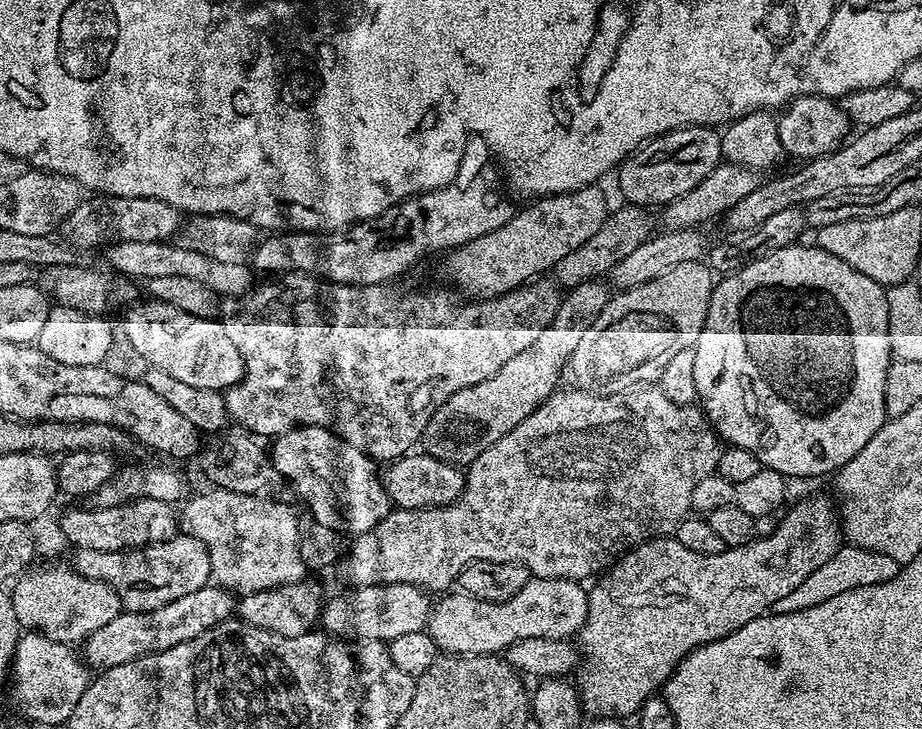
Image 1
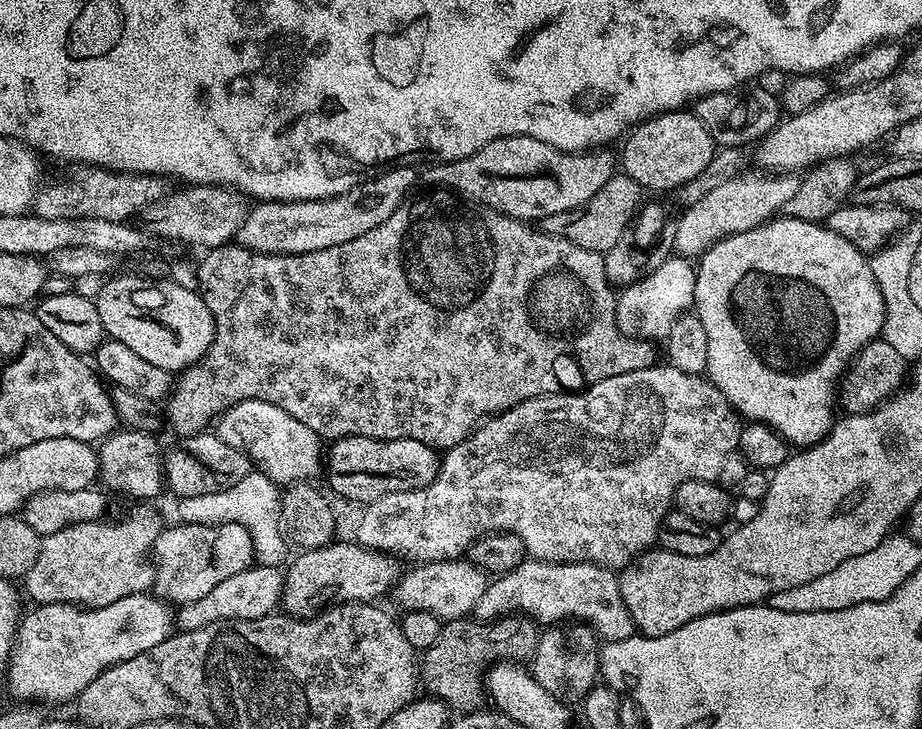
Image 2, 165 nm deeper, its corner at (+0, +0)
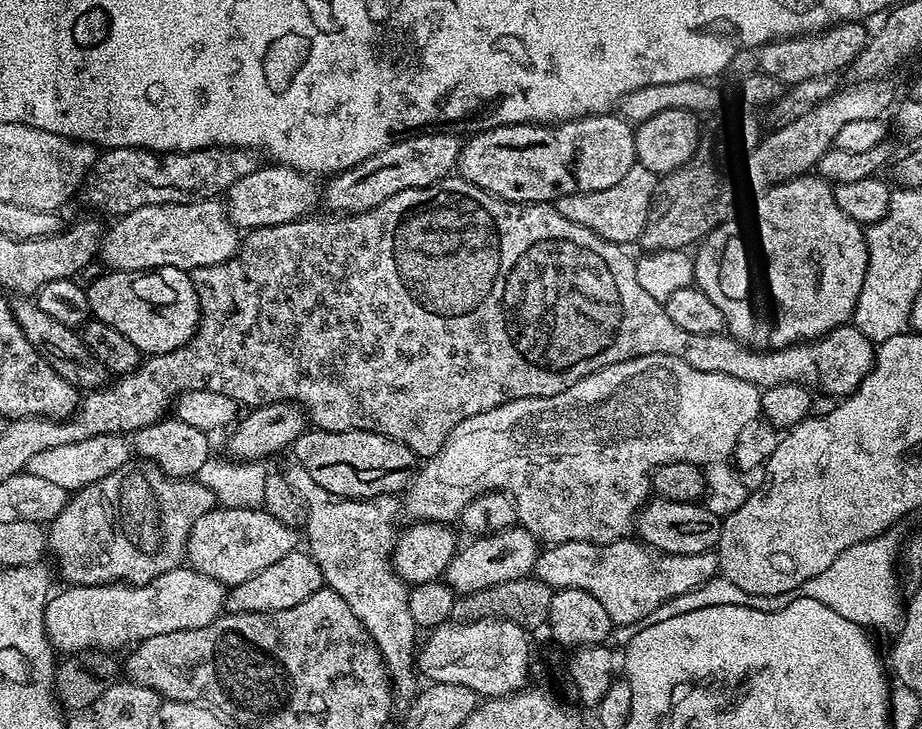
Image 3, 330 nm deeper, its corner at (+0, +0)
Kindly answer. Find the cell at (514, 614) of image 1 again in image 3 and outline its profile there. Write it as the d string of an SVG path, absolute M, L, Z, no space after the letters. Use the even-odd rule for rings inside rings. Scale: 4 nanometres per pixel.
M625 538L609 544L586 542L562 542L545 547L537 555L535 579L558 588L577 588L594 594L598 602L610 614L613 625L639 625L646 614L654 614L670 598L686 594L702 582L718 575L718 556L715 551L702 554L657 554L639 539Z

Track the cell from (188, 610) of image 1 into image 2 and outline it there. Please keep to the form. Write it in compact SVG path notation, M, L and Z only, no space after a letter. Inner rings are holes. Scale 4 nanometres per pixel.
M256 564L218 582L218 586L198 598L198 602L179 605L174 612L175 627L179 631L189 632L202 626L210 626L219 620L253 620L273 615L277 611L283 588L284 577L279 567Z

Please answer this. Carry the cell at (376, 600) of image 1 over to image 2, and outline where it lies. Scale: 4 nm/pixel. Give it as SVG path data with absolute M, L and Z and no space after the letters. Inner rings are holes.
M467 558L416 564L403 573L394 585L396 600L404 612L429 612L441 622L467 617L475 609L482 590L490 583L489 577L478 570Z

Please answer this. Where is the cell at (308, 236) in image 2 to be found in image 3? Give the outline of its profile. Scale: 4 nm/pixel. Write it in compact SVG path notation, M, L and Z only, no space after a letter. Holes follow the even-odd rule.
M428 130L401 138L386 150L366 158L358 166L333 175L322 188L322 204L332 214L351 214L376 208L386 198L411 188L429 188L453 175L460 163L461 137L451 136L448 130Z

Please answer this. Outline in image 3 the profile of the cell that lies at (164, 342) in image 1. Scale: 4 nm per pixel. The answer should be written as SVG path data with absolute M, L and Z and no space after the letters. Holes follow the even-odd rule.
M166 266L153 268L146 272L113 272L105 271L93 284L87 285L88 311L93 317L106 326L114 326L118 334L126 334L130 342L141 354L157 356L170 350L178 350L190 338L196 335L196 327L200 324L200 303L196 287L192 285L191 275L183 268Z

